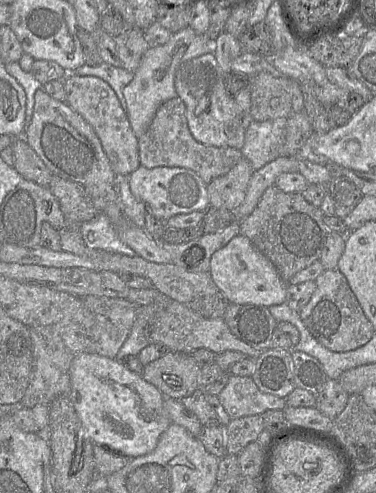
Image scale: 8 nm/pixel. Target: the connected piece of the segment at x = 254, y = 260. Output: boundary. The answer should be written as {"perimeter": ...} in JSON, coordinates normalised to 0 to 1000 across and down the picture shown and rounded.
{"perimeter":[[[641,475],[566,513],[556,556],[612,617],[697,619],[713,625],[758,613],[763,576],[747,566],[723,531]]]}

